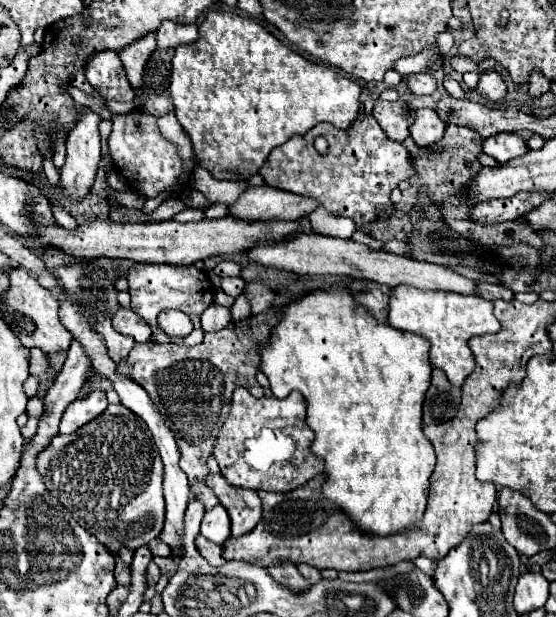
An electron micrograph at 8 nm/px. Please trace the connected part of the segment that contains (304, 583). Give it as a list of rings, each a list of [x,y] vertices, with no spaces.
[[[290,562],[272,564],[272,566],[268,566],[268,572],[272,574],[272,578],[274,578],[276,582],[280,582],[280,584],[292,588],[294,592],[302,592],[302,590],[306,590],[306,588],[310,586],[308,580],[302,578],[300,572],[296,570],[296,566],[290,564]]]

